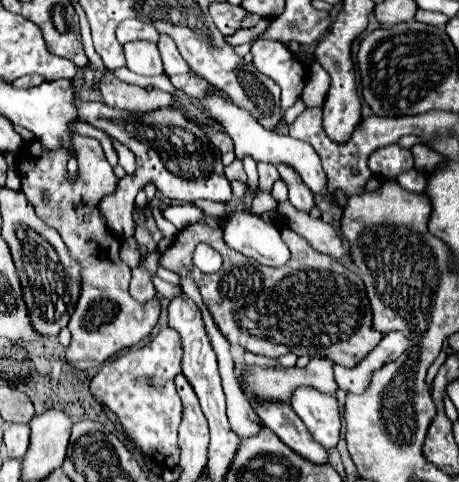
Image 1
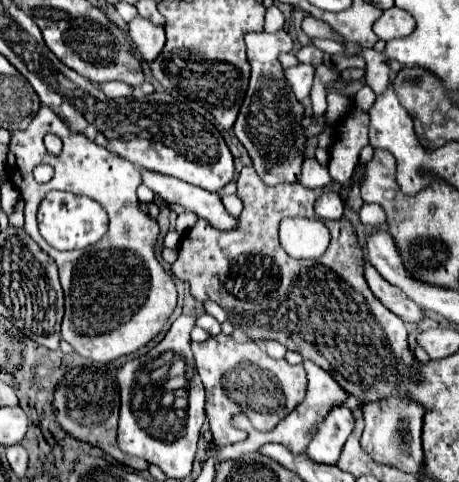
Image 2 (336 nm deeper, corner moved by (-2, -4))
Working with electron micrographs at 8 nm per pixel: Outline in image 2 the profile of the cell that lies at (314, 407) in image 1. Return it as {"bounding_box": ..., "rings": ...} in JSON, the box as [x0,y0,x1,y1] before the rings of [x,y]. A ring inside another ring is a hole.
{"bounding_box":[306,406,354,464],"rings":[[[336,406],[328,412],[328,418],[320,422],[316,436],[310,440],[306,454],[318,464],[336,464],[340,450],[350,436],[354,426],[352,410],[346,406]]]}

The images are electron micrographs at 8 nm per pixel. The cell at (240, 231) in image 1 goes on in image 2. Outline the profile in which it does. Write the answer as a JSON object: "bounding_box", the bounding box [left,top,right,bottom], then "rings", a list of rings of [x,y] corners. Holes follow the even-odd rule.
{"bounding_box":[142,170,238,230],"rings":[[[142,170],[142,180],[160,200],[184,206],[188,212],[194,212],[198,218],[208,220],[212,228],[220,228],[220,230],[236,228],[238,218],[228,214],[218,194],[200,190],[198,186],[186,184],[172,176],[162,176],[148,170]]]}

